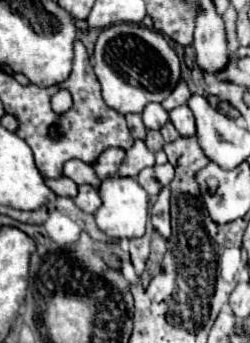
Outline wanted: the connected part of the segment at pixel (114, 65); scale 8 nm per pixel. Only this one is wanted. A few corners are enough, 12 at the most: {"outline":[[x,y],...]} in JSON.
{"outline":[[106,27],[94,73],[106,105],[142,113],[180,79],[158,31]]}

